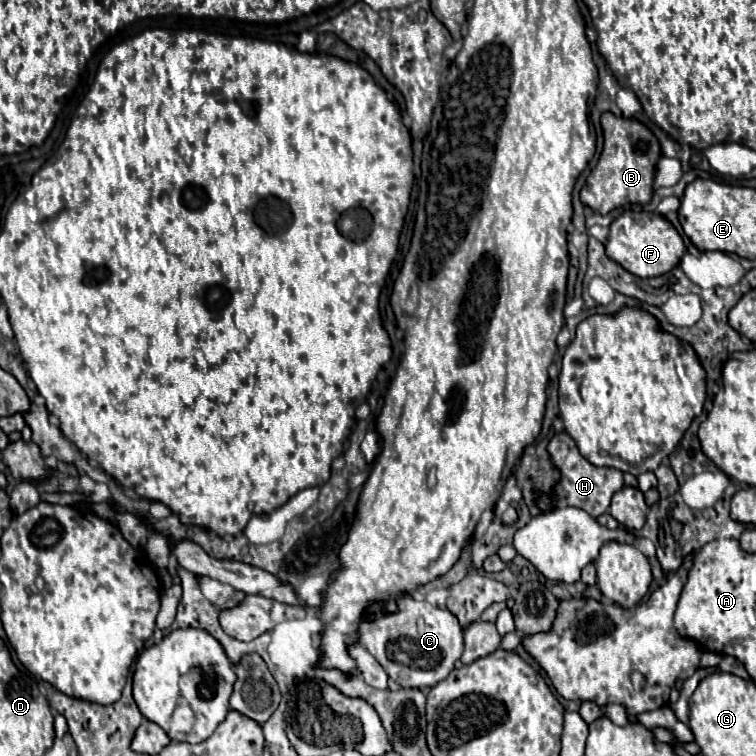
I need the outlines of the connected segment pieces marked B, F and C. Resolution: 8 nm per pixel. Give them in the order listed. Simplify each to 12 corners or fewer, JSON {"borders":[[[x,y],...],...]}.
{"borders":[[[601,117],[605,145],[581,201],[607,215],[653,197],[657,137]],[[625,211],[609,227],[607,257],[657,277],[685,255],[657,213]],[[403,597],[359,627],[401,687],[431,689],[463,653],[447,609]]]}

